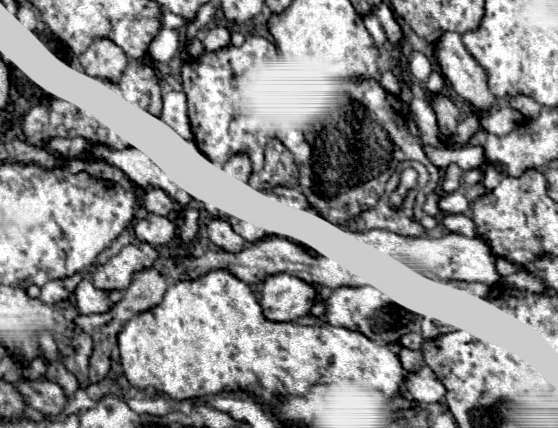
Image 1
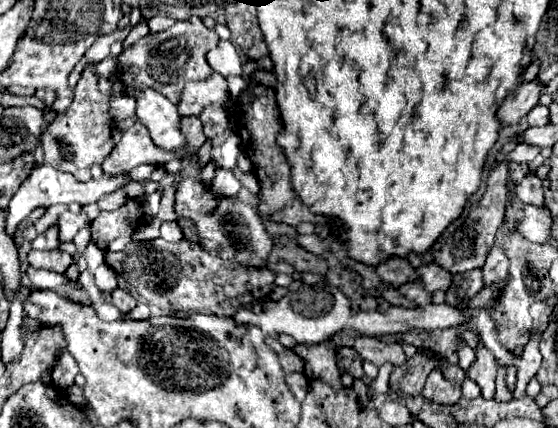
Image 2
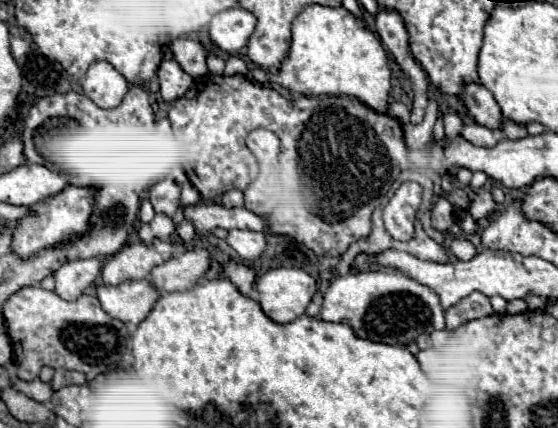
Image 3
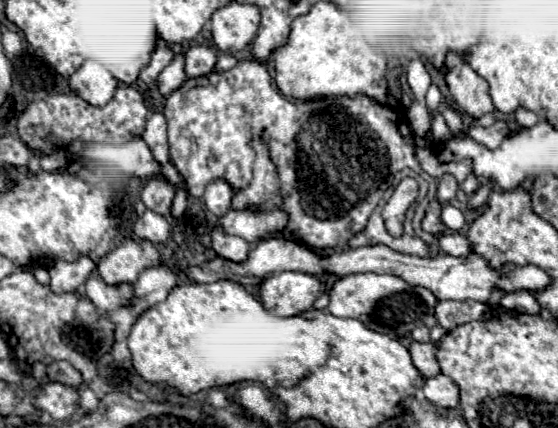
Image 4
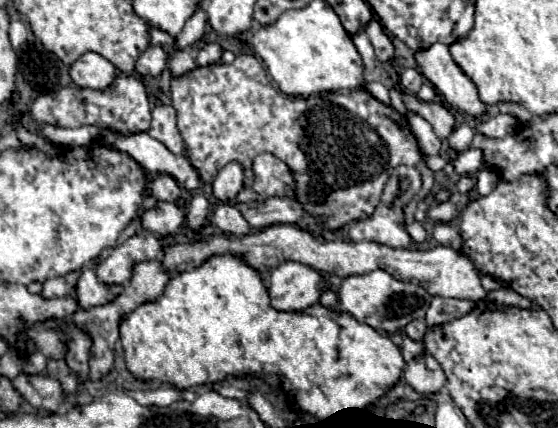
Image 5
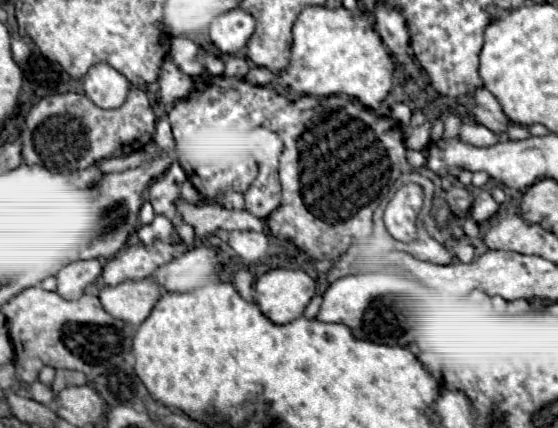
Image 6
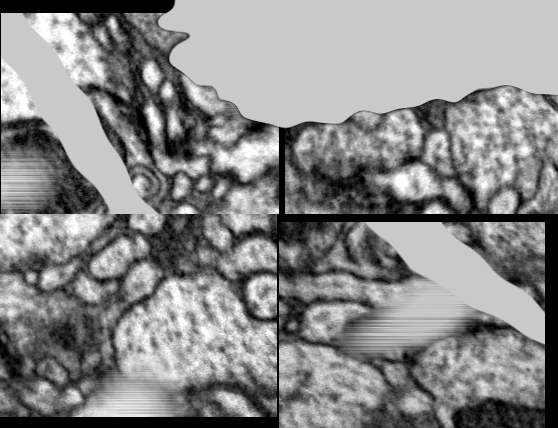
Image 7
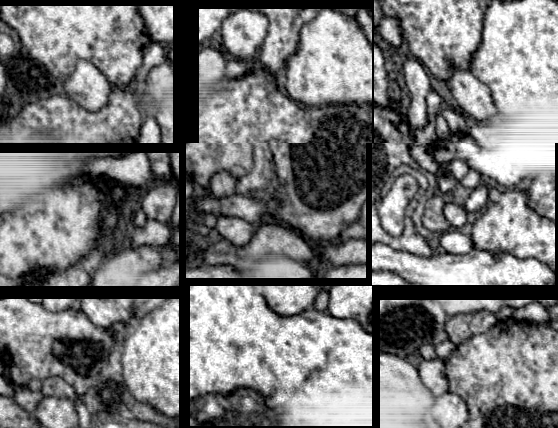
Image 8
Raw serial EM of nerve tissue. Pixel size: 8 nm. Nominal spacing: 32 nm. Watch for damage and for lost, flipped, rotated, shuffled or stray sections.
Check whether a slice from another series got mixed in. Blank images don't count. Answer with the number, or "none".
2

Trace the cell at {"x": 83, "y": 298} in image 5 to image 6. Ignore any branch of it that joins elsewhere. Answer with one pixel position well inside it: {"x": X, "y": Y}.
{"x": 133, "y": 302}

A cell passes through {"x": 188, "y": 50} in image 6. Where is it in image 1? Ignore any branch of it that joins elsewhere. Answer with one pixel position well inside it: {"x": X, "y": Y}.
{"x": 218, "y": 38}

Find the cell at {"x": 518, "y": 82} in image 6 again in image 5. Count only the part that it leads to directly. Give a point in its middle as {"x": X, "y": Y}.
{"x": 525, "y": 48}

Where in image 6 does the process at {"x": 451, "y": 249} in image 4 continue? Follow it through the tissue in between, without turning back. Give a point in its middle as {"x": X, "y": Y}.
{"x": 466, "y": 253}

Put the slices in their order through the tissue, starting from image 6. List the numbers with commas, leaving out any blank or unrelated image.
6, 3, 8, 4, 7, 1, 5

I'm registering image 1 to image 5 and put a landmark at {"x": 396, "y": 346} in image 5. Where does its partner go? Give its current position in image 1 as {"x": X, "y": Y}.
{"x": 392, "y": 353}

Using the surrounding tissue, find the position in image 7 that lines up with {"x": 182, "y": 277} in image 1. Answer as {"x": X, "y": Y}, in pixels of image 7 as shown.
{"x": 171, "y": 270}

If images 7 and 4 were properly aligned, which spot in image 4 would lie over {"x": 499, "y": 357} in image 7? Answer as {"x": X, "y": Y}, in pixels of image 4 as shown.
{"x": 519, "y": 347}

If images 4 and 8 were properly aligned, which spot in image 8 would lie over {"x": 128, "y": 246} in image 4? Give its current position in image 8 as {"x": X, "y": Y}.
{"x": 125, "y": 253}

